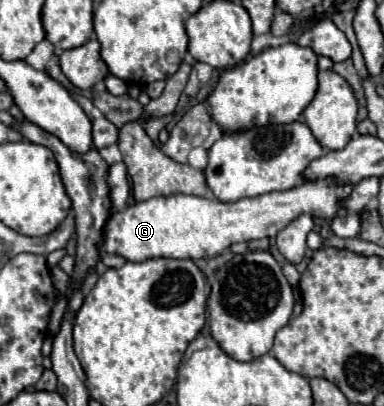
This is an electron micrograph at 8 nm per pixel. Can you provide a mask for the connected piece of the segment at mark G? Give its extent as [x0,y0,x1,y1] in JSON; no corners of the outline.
[103,177,355,261]

